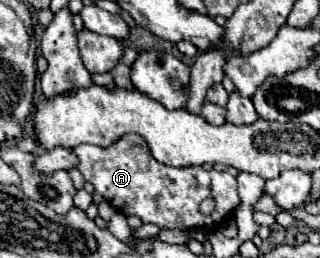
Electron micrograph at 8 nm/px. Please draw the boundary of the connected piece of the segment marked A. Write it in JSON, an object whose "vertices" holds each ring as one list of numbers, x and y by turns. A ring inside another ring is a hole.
{"vertices":[[133,134,121,138,109,148,79,144,73,148,73,152,79,156,79,172,95,186,95,192,99,192,117,212,125,216,135,214,145,224,153,222,161,228,183,230,205,226,205,230,213,230,225,218,229,218,233,208,239,204,237,180,229,172,205,170,203,166,165,166,157,162,149,154,145,142],[209,196,213,196,217,202,217,218,207,218,199,212,199,204]]}

